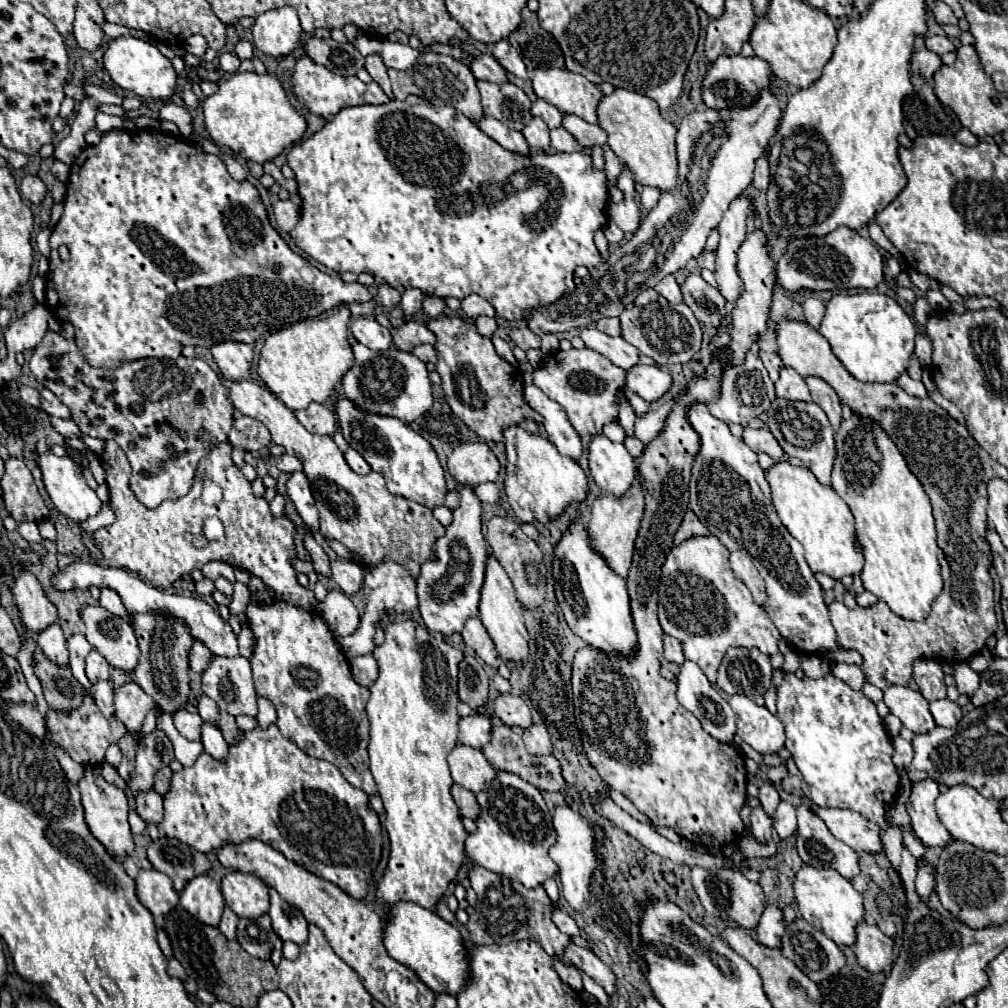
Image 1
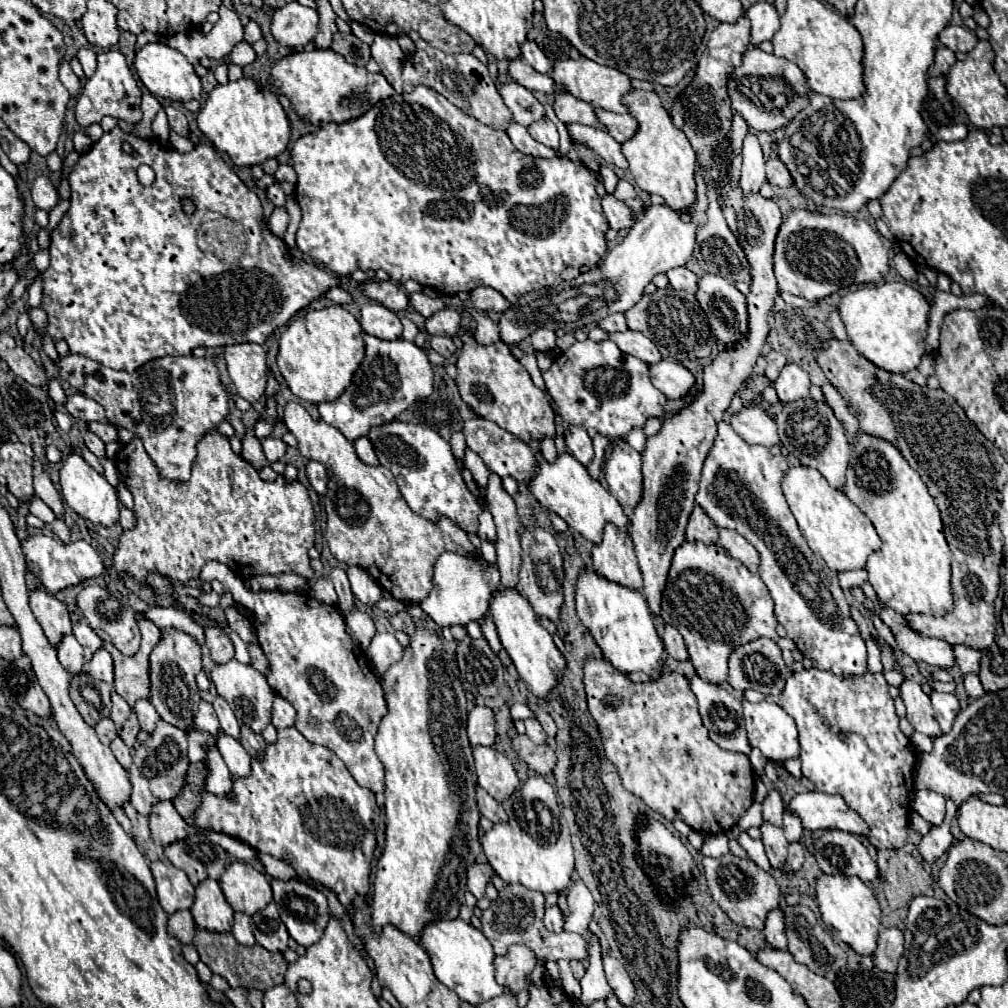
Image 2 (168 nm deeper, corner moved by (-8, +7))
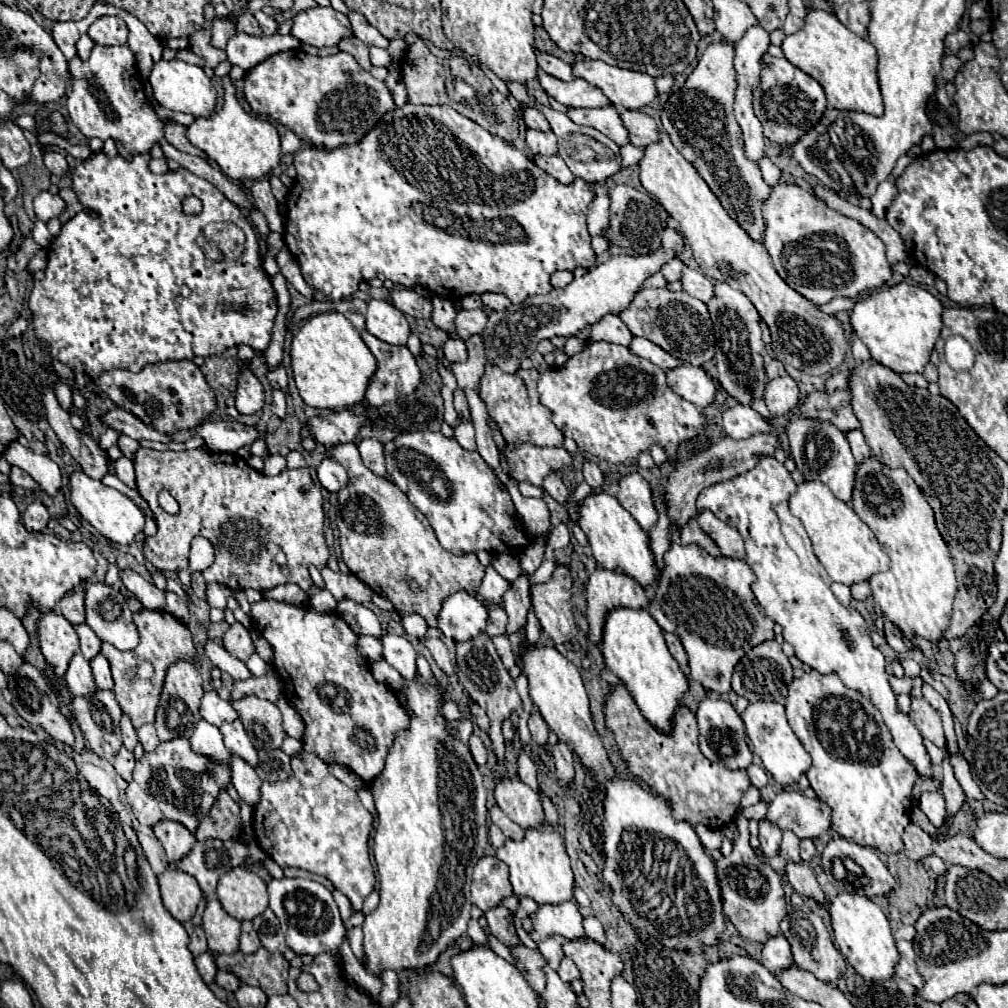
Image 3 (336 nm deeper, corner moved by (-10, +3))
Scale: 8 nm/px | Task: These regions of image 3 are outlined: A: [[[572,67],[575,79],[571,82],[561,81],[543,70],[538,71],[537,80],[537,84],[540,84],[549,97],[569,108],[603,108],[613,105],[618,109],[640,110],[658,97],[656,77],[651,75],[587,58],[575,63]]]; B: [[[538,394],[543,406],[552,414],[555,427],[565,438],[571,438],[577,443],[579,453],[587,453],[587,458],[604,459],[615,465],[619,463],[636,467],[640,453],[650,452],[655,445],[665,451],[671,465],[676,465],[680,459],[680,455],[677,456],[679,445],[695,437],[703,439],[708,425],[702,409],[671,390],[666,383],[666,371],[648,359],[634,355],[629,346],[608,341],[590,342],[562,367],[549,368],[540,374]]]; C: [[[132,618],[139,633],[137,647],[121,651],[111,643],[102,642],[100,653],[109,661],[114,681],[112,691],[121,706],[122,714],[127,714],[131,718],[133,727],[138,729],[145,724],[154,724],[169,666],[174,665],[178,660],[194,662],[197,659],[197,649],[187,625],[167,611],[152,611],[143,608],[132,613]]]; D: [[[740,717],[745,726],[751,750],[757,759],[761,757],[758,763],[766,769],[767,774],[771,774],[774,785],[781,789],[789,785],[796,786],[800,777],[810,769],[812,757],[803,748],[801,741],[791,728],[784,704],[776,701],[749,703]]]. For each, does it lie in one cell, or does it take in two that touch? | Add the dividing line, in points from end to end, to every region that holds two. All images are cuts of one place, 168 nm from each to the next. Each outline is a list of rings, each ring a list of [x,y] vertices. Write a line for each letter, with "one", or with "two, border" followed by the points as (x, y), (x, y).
A: two, border (575, 78), (583, 78), (595, 85), (612, 104)
B: one
C: one
D: one

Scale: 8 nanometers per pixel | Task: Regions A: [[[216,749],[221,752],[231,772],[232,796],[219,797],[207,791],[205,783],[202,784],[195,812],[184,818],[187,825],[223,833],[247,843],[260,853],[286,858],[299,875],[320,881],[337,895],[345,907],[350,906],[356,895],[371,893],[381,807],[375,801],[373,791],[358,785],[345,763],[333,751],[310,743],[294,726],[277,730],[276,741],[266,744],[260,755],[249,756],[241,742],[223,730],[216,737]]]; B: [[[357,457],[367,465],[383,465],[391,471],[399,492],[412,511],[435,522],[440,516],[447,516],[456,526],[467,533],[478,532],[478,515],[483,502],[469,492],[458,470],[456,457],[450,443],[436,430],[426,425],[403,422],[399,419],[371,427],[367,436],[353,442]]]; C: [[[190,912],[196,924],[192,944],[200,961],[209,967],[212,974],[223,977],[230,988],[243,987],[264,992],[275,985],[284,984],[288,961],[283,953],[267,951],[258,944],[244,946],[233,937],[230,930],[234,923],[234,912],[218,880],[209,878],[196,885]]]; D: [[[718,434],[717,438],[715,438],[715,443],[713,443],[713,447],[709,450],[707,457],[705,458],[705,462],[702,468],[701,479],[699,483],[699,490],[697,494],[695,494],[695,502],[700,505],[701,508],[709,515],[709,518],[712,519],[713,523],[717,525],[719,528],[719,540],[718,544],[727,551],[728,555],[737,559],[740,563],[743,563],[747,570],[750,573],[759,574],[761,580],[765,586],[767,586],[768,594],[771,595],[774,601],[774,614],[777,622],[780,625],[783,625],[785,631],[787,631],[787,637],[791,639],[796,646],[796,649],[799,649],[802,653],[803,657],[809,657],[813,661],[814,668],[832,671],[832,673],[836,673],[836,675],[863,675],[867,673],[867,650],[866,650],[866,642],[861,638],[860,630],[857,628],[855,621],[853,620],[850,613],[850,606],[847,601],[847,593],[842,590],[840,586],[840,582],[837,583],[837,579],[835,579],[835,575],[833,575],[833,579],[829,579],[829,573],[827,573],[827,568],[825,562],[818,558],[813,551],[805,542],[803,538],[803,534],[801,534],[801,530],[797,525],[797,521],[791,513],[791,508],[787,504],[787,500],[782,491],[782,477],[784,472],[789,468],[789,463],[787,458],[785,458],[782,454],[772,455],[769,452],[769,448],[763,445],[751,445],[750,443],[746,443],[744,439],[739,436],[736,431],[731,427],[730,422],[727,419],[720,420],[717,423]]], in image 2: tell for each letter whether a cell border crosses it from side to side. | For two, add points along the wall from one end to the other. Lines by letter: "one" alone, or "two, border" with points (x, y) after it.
A: two, border (250, 756), (250, 770), (248, 774), (241, 777), (232, 777)
B: two, border (365, 436), (368, 438), (379, 463)
C: two, border (196, 926), (217, 932), (229, 932)
D: two, border (719, 528), (736, 530), (756, 550), (759, 557), (758, 573)

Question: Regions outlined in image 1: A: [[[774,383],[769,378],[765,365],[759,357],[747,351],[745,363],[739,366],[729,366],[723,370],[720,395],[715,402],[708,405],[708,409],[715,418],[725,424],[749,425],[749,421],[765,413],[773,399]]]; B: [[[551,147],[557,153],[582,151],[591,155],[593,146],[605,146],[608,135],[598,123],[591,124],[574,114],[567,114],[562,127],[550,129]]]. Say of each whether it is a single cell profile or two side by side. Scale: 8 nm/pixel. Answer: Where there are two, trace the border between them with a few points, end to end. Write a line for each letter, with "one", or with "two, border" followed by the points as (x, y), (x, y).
A: one
B: two, border (562, 127), (582, 145), (589, 145), (591, 147)

